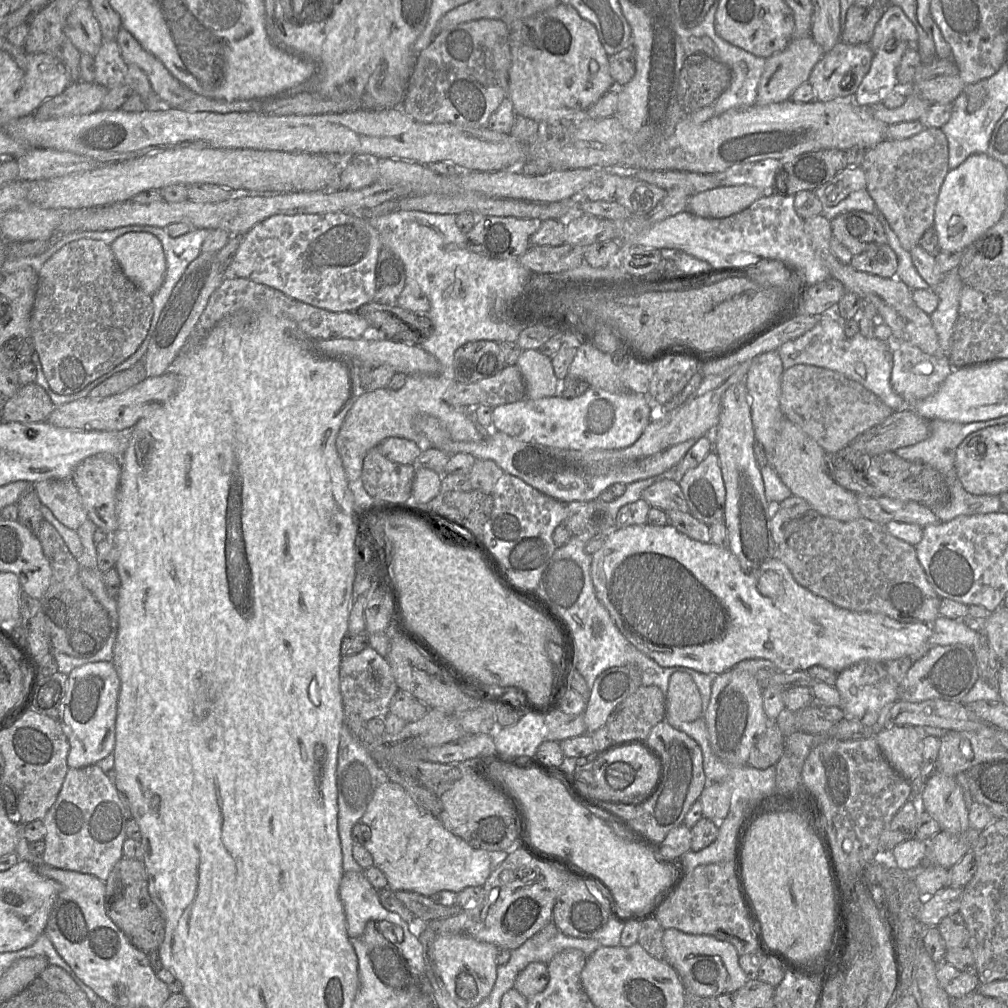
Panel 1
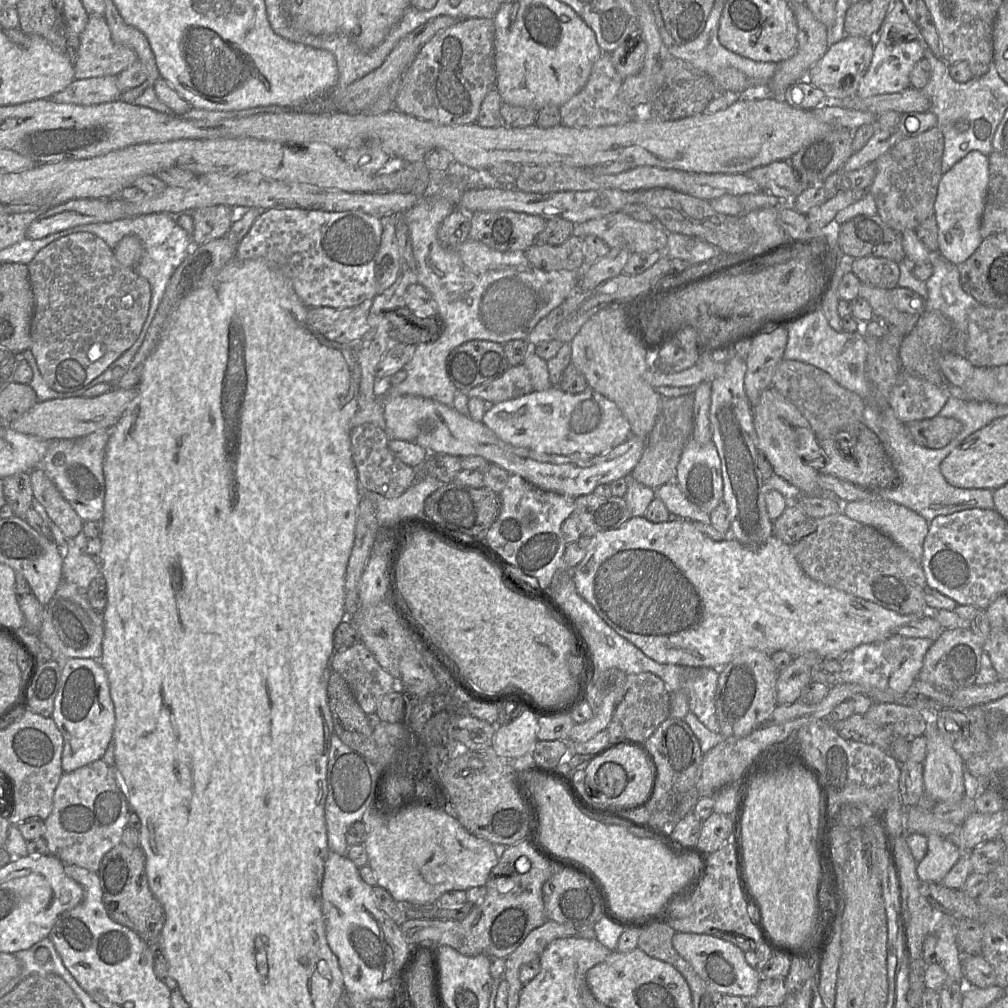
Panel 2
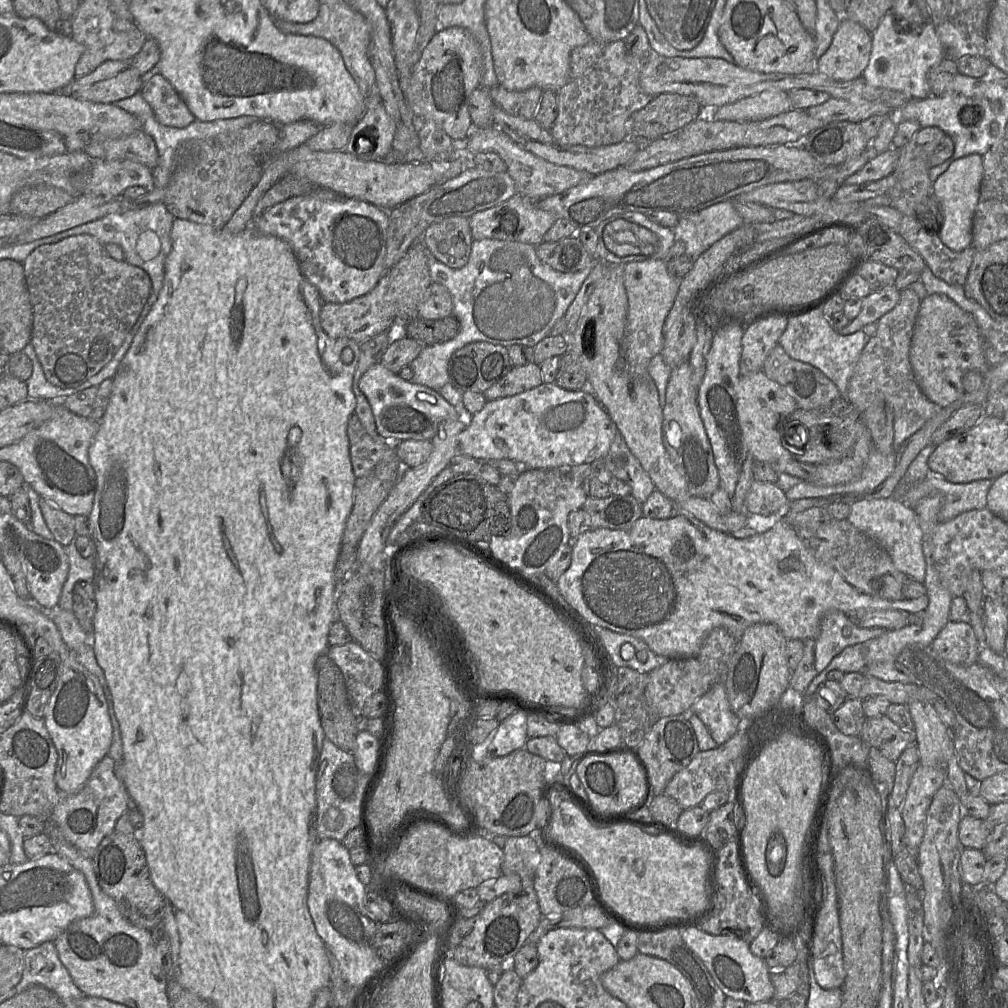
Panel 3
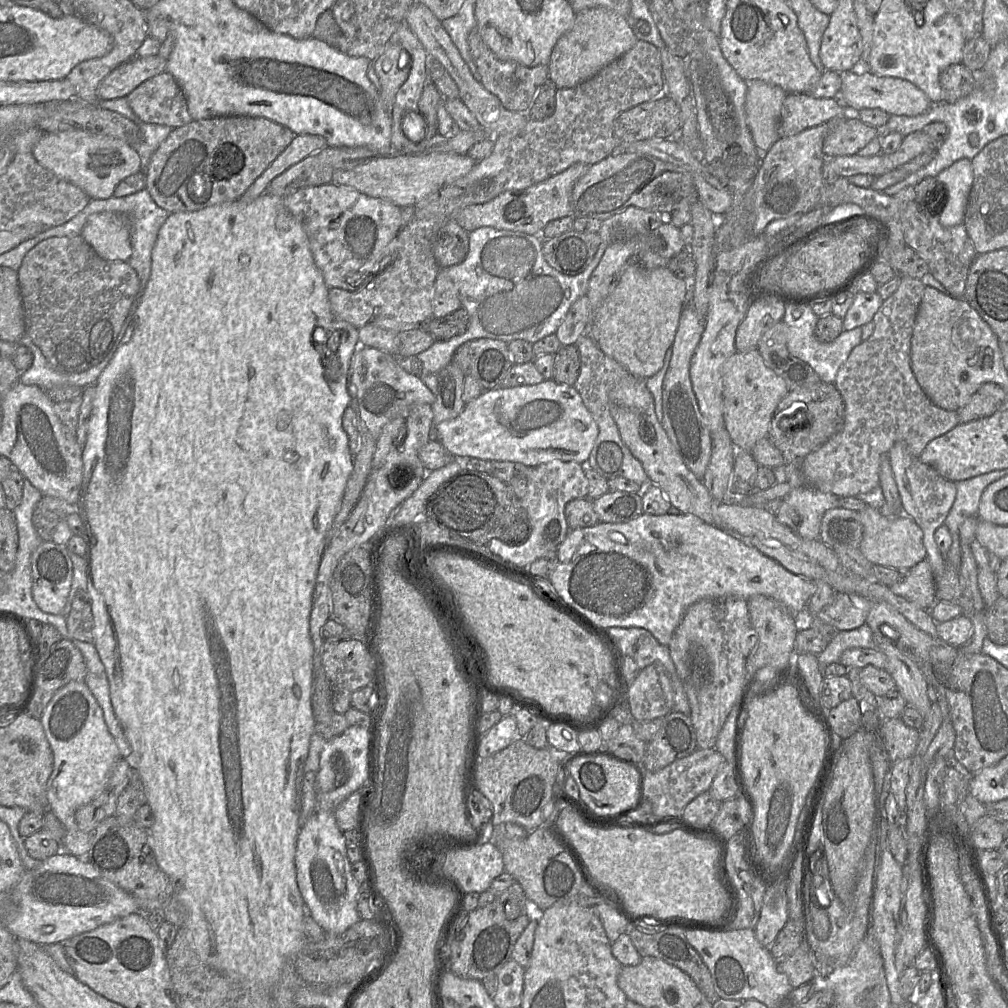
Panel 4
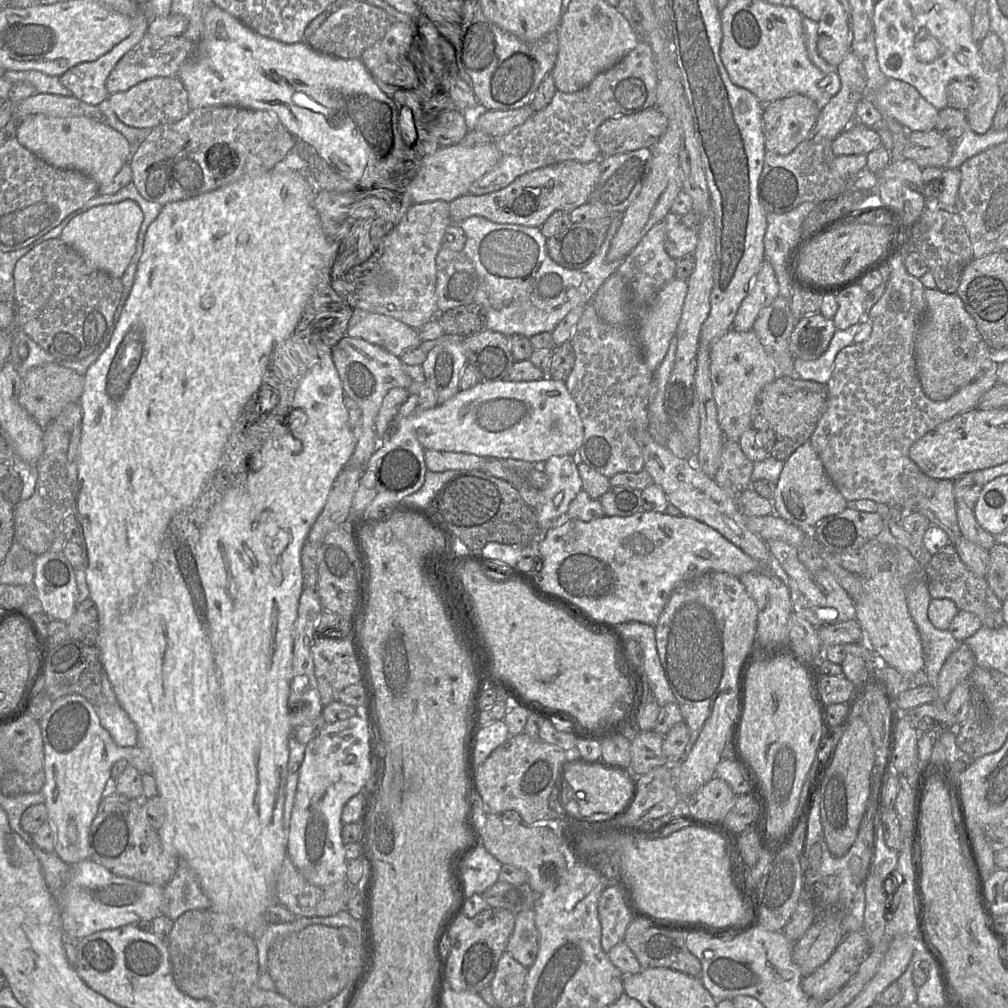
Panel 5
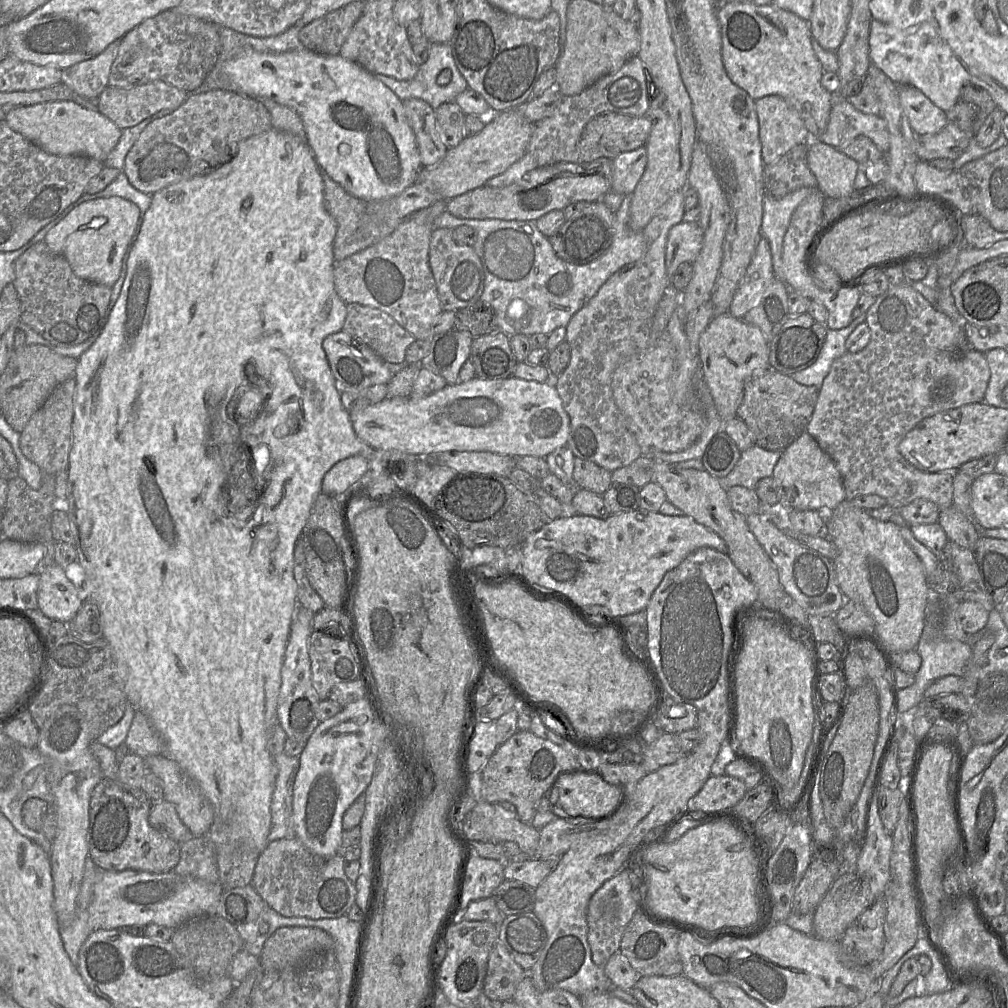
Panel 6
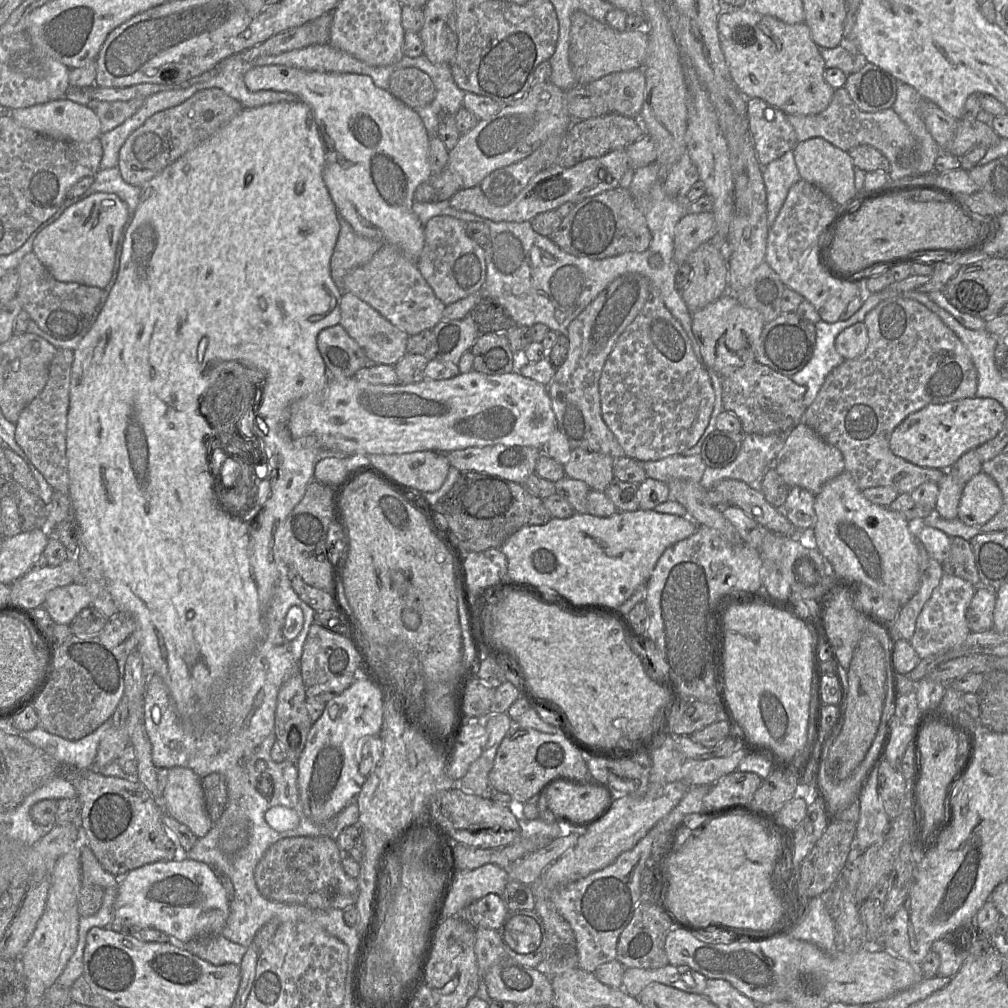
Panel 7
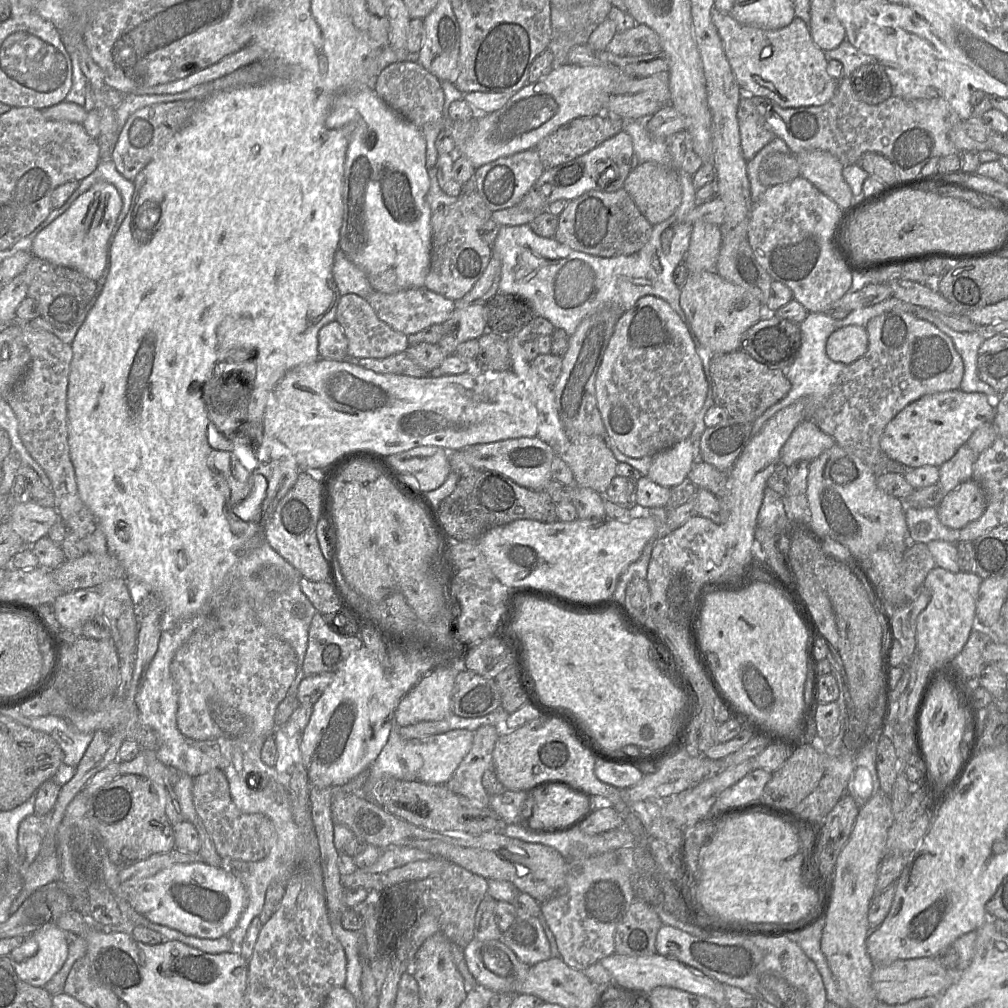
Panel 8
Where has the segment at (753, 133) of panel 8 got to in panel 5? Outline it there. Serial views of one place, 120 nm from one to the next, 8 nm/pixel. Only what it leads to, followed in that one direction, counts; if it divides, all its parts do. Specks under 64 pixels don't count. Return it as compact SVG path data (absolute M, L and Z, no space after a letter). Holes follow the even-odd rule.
M795 94L763 103L763 133L766 151L787 155L802 142L817 120L821 105Z

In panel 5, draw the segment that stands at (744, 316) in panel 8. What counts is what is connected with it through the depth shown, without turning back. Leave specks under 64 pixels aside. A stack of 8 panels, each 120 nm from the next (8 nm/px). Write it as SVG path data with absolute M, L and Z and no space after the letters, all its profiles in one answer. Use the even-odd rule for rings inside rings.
M733 328L712 343L709 350L710 379L717 407L717 418L726 439L738 442L751 425L751 411L758 393L779 373L769 359L757 335Z

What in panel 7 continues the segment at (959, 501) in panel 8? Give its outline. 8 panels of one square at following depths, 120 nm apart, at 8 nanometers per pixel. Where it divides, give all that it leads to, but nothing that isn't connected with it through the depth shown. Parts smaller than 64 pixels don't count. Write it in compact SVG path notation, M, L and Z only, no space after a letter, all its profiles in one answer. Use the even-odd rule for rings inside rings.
M981 471L964 485L958 519L967 525L981 526L1000 511L1002 504L1002 492L997 483Z

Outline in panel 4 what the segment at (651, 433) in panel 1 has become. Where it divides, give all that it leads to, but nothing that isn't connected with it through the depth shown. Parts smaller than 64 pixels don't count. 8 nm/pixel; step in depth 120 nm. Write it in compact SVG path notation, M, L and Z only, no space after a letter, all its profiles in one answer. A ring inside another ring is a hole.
M359 346L350 361L349 381L355 388L355 398L358 403L360 418L364 421L371 435L377 440L381 434L383 426L397 417L407 418L409 408L416 403L432 405L435 395L423 383L420 376L406 372L400 365L397 356L386 353L382 350Z

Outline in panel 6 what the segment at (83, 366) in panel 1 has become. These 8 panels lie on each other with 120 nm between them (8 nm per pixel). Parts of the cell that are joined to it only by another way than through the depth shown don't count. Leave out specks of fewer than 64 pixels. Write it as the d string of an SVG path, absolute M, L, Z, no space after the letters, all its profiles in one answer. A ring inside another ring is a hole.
M44 241L30 247L14 262L14 287L20 300L20 319L52 344L76 346L101 333L110 313L111 288L77 277L67 259L52 252Z

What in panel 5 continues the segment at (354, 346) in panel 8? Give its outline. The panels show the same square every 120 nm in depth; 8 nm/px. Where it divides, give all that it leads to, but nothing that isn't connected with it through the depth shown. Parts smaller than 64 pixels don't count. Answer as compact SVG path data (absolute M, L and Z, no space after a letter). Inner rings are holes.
M360 312L350 314L350 338L383 348L399 358L404 352L418 347L421 343L417 330L394 318Z

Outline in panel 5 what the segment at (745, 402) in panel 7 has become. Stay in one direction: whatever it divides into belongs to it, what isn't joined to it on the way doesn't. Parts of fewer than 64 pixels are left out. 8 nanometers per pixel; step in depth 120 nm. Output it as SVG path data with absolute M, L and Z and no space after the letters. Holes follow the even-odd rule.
M779 375L758 393L751 411L751 425L769 455L786 461L799 446L810 441L827 403L827 384Z

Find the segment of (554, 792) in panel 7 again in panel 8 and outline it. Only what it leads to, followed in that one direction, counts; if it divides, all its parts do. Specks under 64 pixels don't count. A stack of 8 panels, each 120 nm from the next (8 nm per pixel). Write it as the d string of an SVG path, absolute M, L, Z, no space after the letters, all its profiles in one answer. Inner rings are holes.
M550 785L531 794L535 801L529 820L531 827L548 827L567 824L580 819L594 806L589 794L571 788Z

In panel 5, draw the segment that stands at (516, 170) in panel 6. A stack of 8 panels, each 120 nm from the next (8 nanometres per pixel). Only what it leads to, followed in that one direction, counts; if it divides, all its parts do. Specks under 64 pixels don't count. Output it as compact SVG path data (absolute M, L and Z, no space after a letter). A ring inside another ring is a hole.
M640 40L631 52L588 85L573 93L556 90L544 109L507 134L493 138L500 160L469 188L468 194L479 196L498 191L519 176L545 166L565 161L587 163L600 160L602 155L595 140L598 127L611 117L635 114L654 107L656 90L655 56L650 44Z

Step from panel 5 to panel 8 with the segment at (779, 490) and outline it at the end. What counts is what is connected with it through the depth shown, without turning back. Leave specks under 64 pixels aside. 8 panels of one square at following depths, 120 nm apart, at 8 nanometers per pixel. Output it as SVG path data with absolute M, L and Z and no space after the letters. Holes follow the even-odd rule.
M809 419L802 420L780 451L780 462L790 467L796 462L811 462L836 444Z

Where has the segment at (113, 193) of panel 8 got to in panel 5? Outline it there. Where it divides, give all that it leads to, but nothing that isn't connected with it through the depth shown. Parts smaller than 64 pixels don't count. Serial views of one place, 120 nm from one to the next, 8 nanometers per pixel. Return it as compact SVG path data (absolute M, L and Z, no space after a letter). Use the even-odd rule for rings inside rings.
M131 199L98 205L75 216L65 226L59 239L79 252L90 266L113 277L121 278L135 253L142 221L142 210Z

